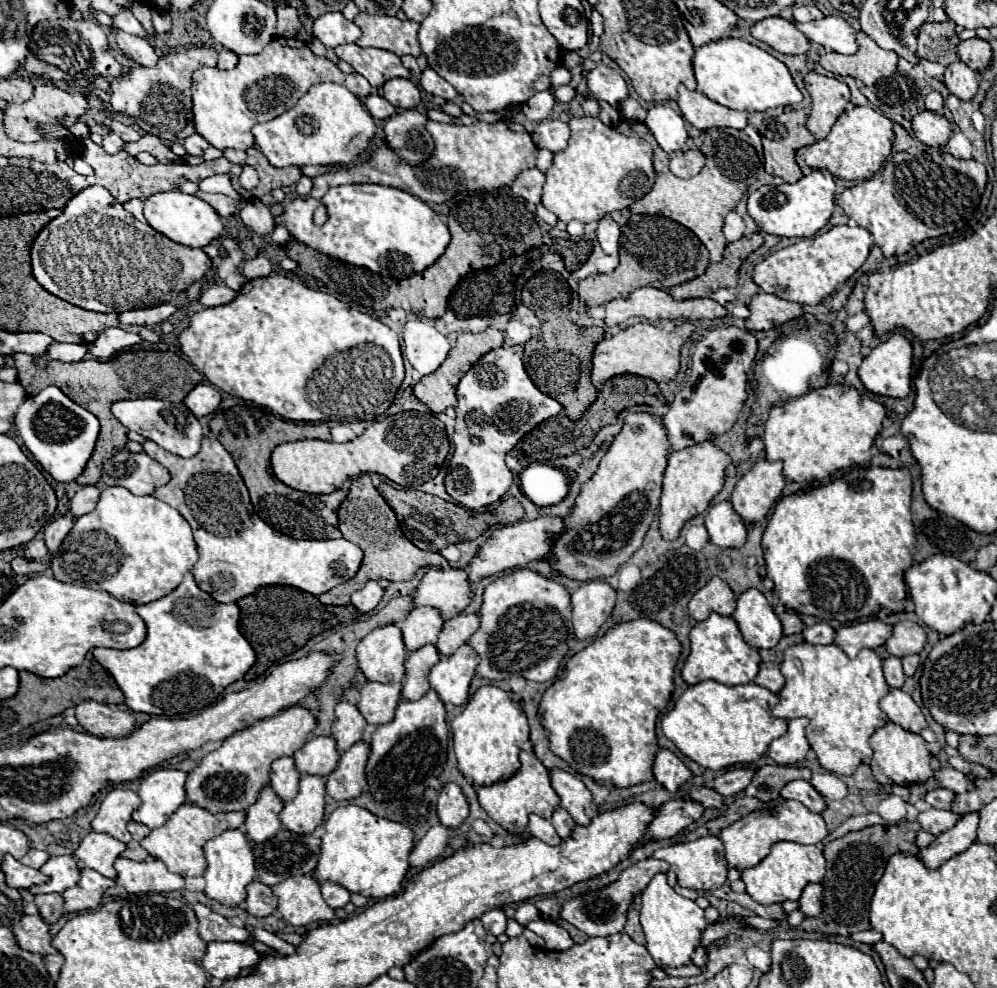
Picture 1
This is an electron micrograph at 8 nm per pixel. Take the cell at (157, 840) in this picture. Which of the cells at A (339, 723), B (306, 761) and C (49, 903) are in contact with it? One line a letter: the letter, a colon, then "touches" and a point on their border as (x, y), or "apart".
A: apart
B: apart
C: apart

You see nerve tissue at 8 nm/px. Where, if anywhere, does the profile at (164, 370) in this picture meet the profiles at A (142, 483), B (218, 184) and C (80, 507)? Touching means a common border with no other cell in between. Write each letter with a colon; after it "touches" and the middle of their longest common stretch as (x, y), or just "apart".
A: touches (107, 460)
B: apart
C: touches (90, 484)

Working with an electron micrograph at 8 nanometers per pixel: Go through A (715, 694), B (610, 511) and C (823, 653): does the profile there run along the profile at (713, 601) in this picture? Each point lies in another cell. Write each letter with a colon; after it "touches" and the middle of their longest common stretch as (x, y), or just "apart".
A: apart
B: apart
C: apart

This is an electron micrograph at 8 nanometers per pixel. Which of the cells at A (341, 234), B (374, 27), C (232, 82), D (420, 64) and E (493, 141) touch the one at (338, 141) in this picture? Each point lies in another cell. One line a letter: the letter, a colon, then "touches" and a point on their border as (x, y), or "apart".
A: apart
B: apart
C: touches (299, 99)
D: apart
E: touches (345, 165)

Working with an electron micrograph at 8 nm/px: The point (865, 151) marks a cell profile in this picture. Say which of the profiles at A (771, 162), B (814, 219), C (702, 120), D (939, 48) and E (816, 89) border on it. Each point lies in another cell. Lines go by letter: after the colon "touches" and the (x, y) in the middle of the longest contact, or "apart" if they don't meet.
A: touches (806, 146)
B: touches (825, 170)
C: apart
D: apart
E: touches (832, 126)

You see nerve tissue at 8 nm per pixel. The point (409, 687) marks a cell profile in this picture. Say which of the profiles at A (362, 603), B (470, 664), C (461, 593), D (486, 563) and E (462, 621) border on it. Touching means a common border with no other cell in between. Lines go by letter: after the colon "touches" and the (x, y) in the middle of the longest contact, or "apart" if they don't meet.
A: apart
B: touches (429, 673)
C: apart
D: apart
E: touches (437, 650)

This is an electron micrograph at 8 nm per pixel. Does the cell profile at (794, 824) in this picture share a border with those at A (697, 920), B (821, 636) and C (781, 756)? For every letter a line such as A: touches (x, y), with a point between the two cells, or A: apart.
A: apart
B: apart
C: apart

